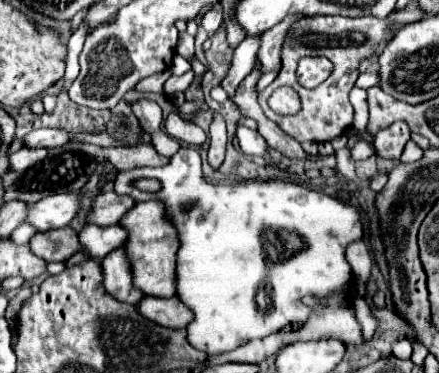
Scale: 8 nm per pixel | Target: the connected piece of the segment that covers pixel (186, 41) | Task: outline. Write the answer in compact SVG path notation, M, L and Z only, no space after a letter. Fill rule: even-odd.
M187 32L180 33L176 52L183 56L190 64L195 53L195 40Z

